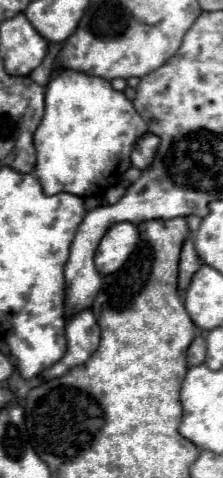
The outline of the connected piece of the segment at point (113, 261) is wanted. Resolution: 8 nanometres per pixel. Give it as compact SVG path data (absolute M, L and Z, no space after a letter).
M132 222L114 224L96 250L96 268L102 276L108 276L124 266L128 256L138 244L138 230Z

